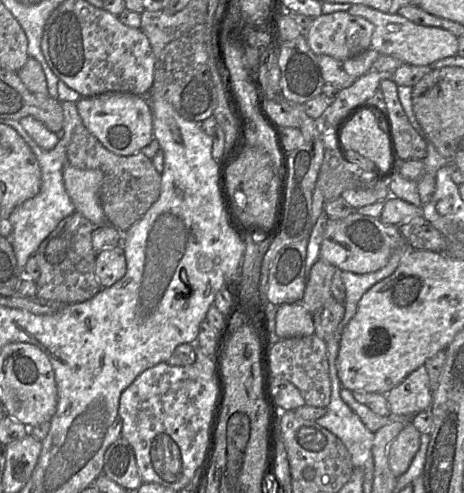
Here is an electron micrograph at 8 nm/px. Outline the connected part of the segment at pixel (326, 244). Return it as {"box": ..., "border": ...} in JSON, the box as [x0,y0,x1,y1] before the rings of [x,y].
{"box":[320,212,404,273],"border":[[[353,212],[343,219],[328,219],[321,243],[320,259],[341,271],[372,273],[386,266],[392,253],[404,241],[397,226],[386,225],[379,218]]]}

